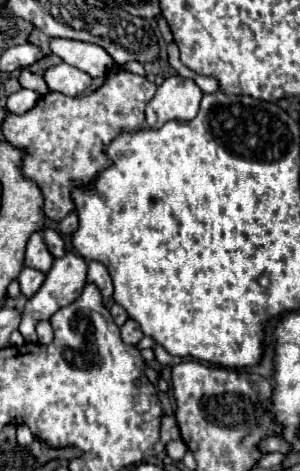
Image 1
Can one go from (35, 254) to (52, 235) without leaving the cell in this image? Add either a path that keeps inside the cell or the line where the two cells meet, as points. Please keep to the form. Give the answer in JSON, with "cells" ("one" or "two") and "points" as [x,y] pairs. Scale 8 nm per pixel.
{"cells":"two","points":[[42,232],[44,242],[46,243],[48,250],[52,253],[52,256],[54,256],[55,259]]}

